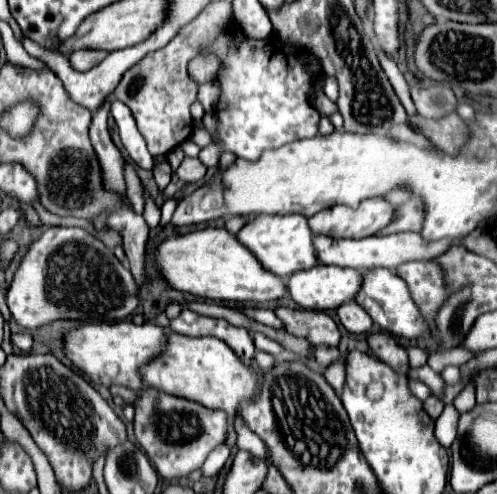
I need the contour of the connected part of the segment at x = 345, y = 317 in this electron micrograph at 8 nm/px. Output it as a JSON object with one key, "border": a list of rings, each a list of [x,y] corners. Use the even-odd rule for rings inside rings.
{"border":[[[354,300],[340,304],[340,308],[336,308],[336,314],[340,318],[340,324],[352,334],[362,334],[372,330],[372,318]]]}

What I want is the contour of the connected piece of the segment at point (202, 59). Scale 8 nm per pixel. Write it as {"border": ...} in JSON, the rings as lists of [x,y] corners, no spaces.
{"border":[[[196,56],[188,64],[188,74],[196,84],[204,84],[216,78],[218,72],[218,60],[214,56]]]}

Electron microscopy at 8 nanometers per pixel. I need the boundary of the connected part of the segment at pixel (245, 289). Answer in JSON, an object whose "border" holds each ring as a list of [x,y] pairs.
{"border":[[[204,228],[182,236],[172,236],[156,248],[156,266],[160,278],[178,292],[188,292],[210,300],[228,302],[268,302],[286,296],[284,278],[272,276],[244,248],[236,236],[224,228]]]}

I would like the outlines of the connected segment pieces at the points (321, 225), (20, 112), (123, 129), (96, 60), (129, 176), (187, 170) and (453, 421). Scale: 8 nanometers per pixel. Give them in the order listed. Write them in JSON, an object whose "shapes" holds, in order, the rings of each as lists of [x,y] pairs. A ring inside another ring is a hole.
{"shapes":[[[[384,198],[362,200],[356,208],[332,206],[308,218],[314,234],[332,238],[366,238],[392,220],[392,206]]],[[[24,102],[24,104],[18,104],[16,108],[10,108],[6,112],[2,124],[12,136],[26,136],[32,130],[36,114],[38,114],[36,104]]],[[[114,100],[112,106],[110,106],[110,114],[114,116],[114,120],[116,120],[116,124],[118,124],[122,144],[126,146],[130,158],[132,158],[140,168],[152,170],[154,158],[152,158],[152,154],[148,152],[148,148],[146,148],[146,144],[144,144],[144,138],[140,136],[140,132],[138,132],[138,128],[136,128],[136,122],[132,120],[132,112],[128,112],[128,106],[124,106],[124,104],[120,104],[118,100]]],[[[76,50],[70,54],[70,66],[78,72],[86,72],[86,70],[94,68],[96,64],[100,64],[106,56],[108,56],[108,52],[104,52],[104,50]]],[[[124,162],[124,182],[126,182],[126,194],[130,196],[130,202],[132,202],[134,210],[142,212],[142,208],[144,208],[142,184],[140,184],[140,178],[138,178],[134,166],[128,164],[128,162]]],[[[184,158],[182,160],[182,164],[178,166],[178,170],[176,170],[176,174],[178,174],[178,178],[182,180],[182,182],[200,182],[202,178],[204,178],[204,174],[206,174],[206,166],[198,160],[198,158]]],[[[448,404],[442,412],[442,416],[436,420],[436,438],[440,440],[442,446],[450,448],[452,440],[456,438],[456,426],[458,426],[458,410],[454,404]]]]}

